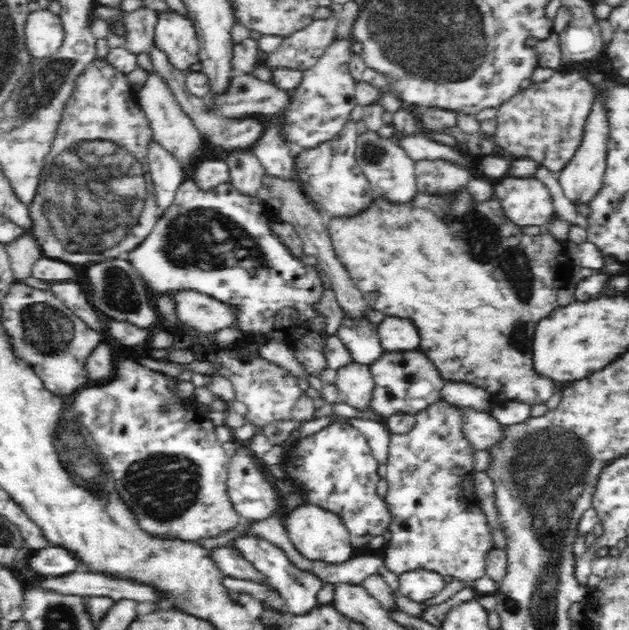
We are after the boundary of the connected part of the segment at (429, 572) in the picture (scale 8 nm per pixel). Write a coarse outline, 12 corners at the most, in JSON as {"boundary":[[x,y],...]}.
{"boundary":[[428,567],[400,573],[400,589],[422,602],[444,588],[444,575]]}

